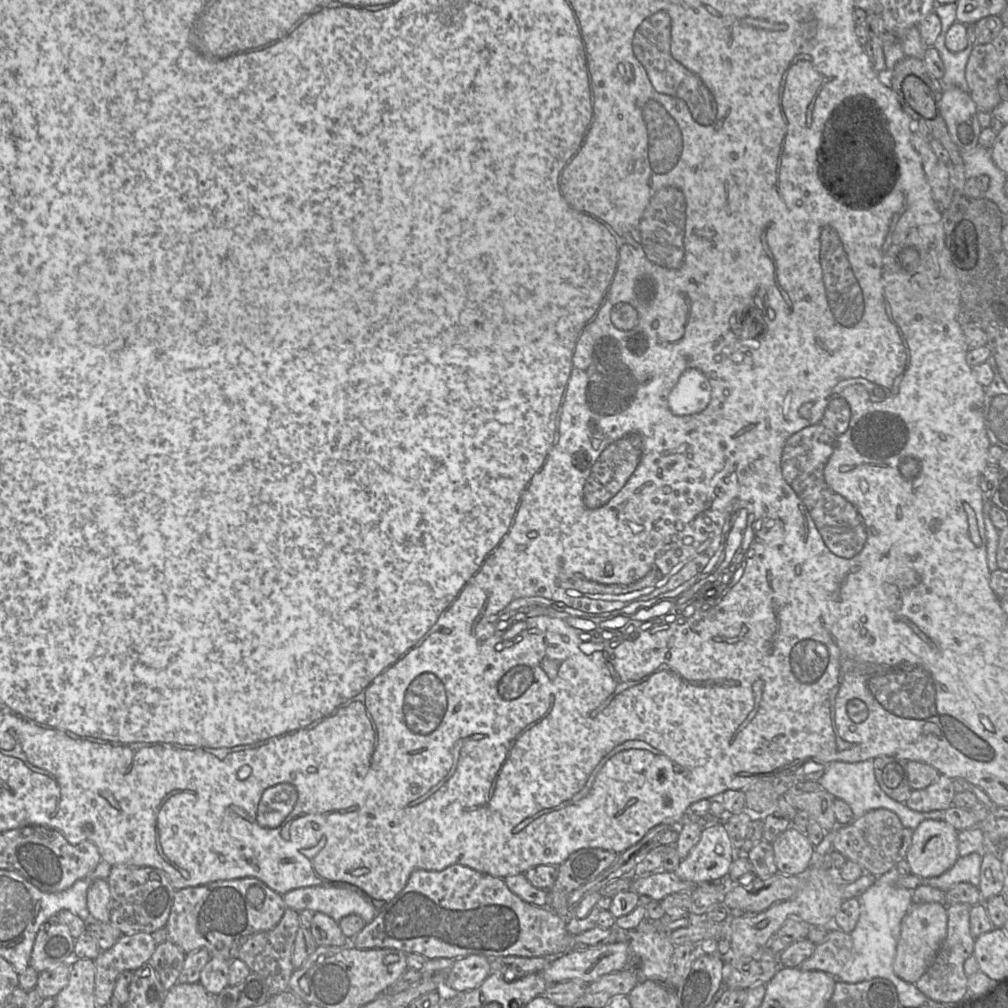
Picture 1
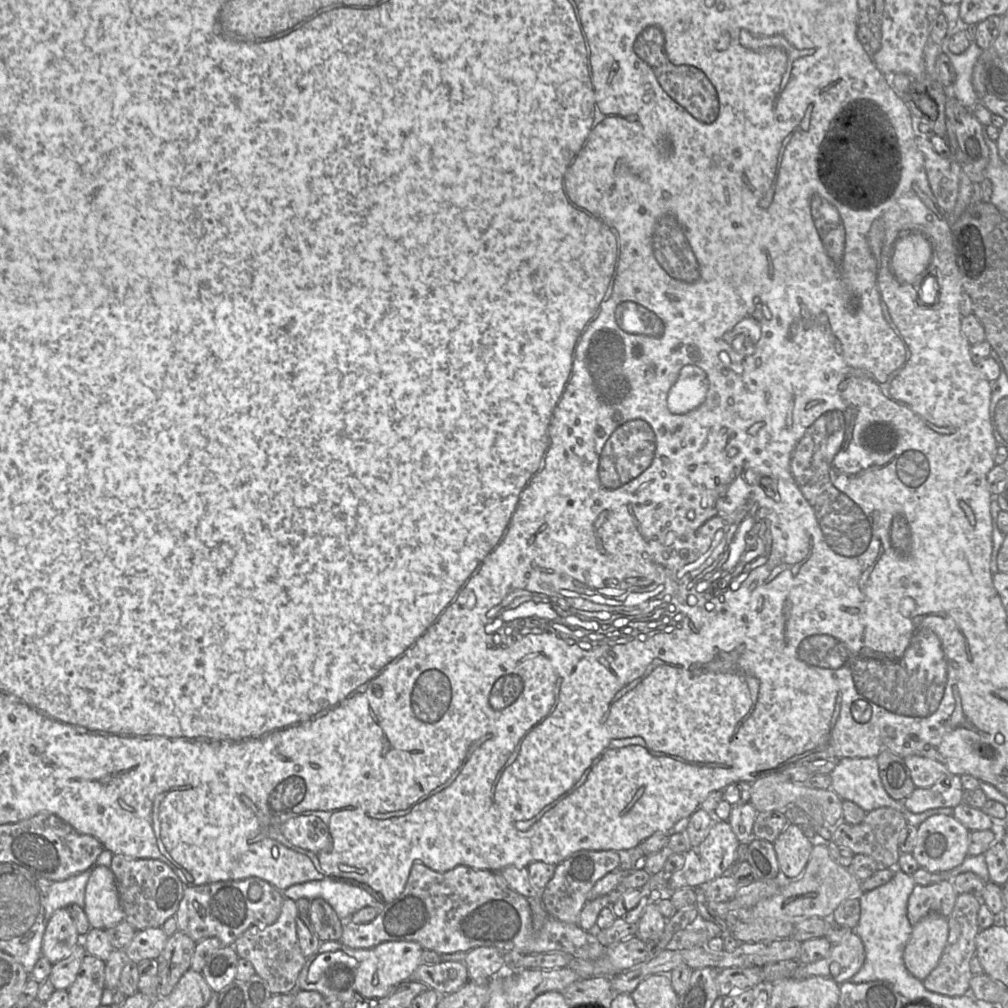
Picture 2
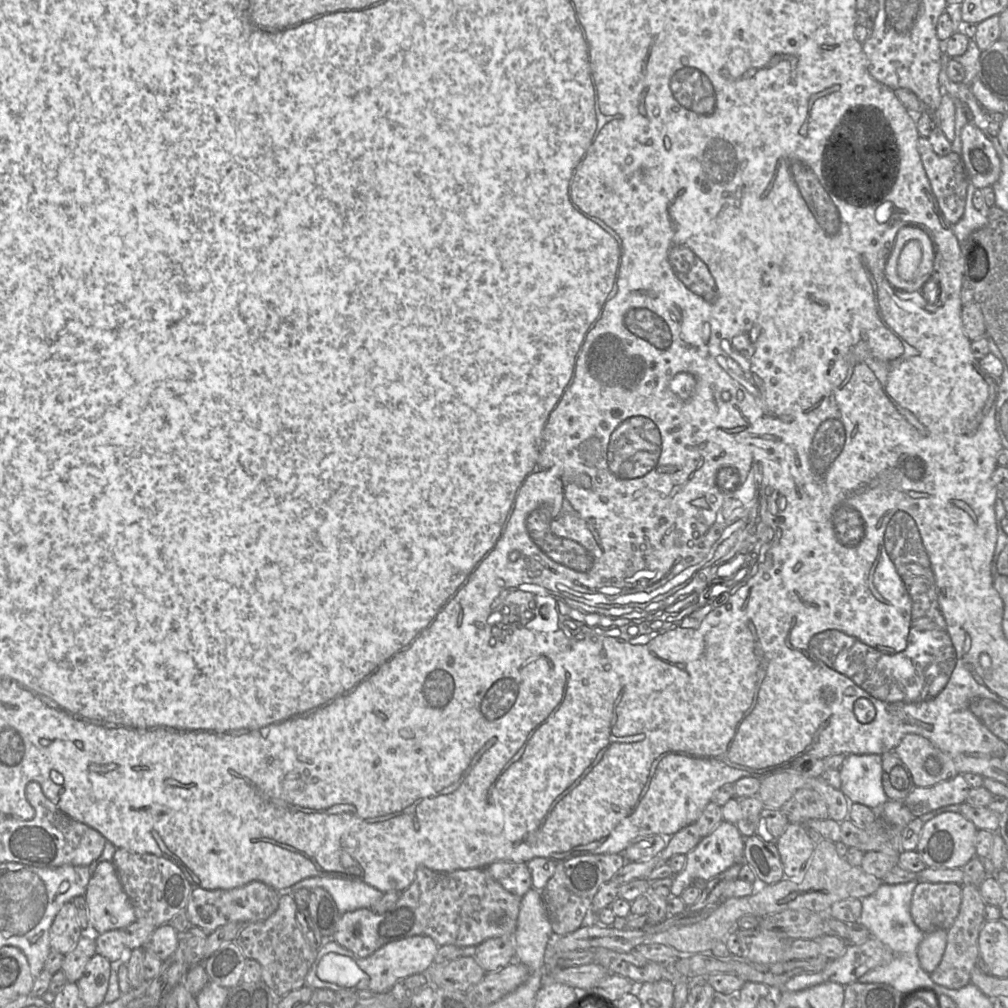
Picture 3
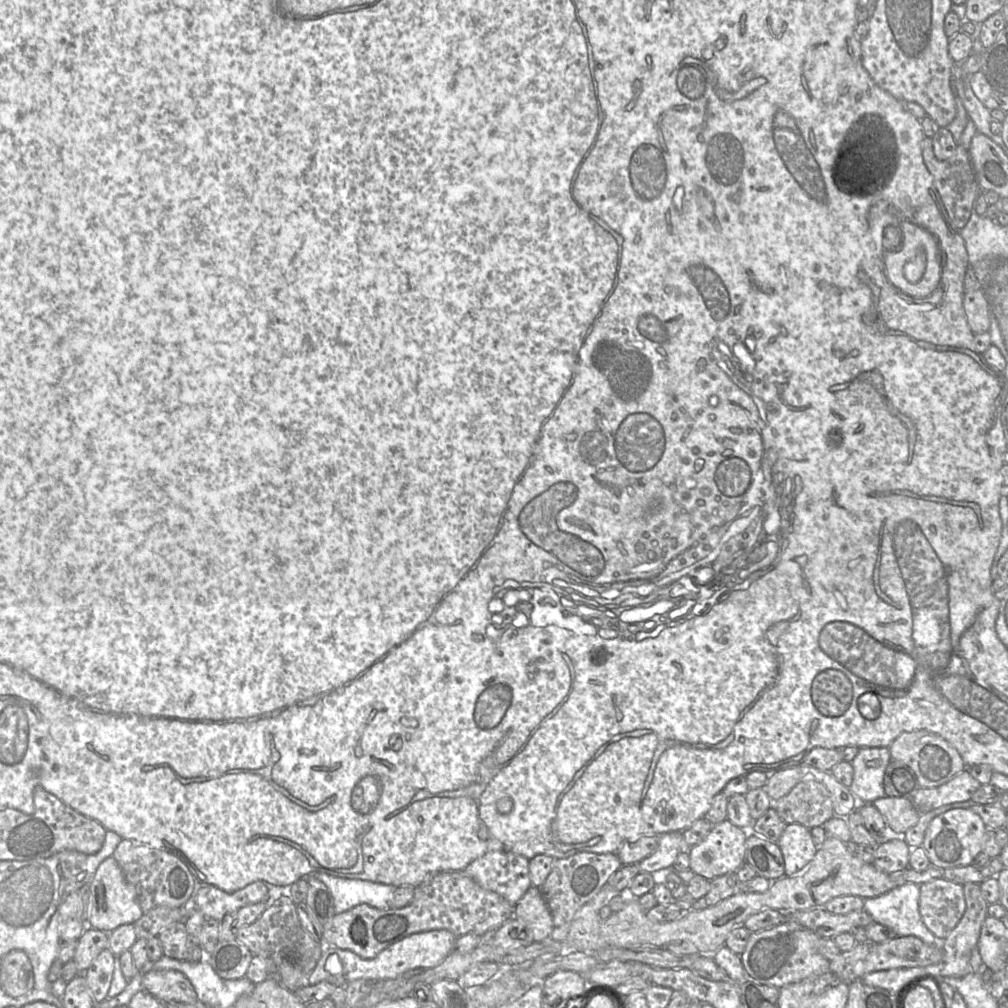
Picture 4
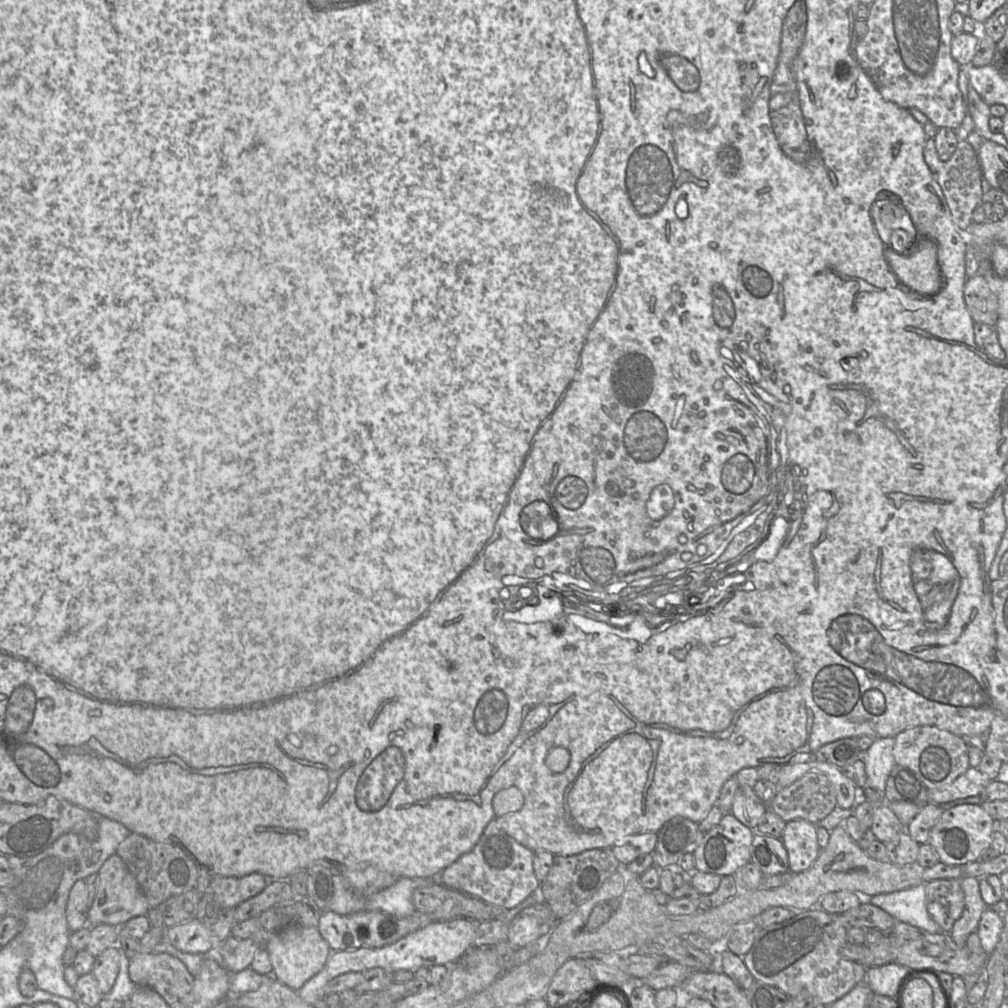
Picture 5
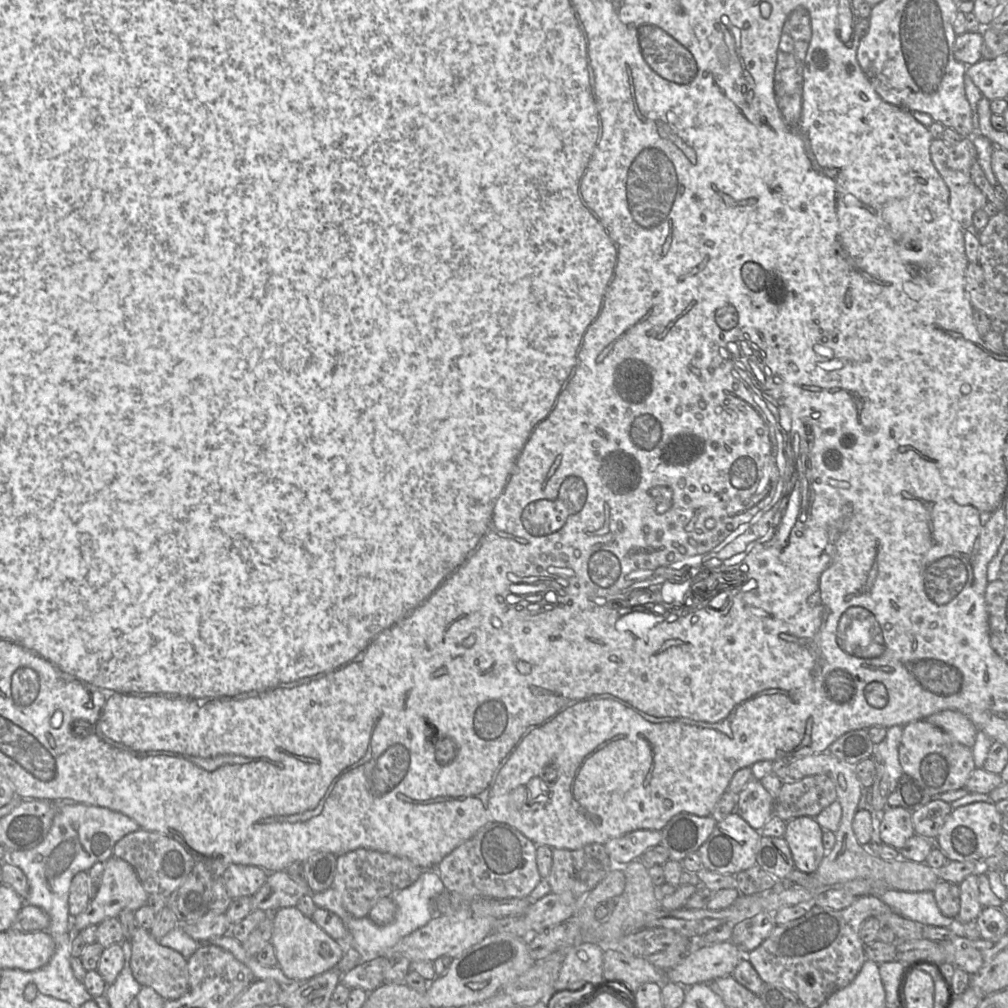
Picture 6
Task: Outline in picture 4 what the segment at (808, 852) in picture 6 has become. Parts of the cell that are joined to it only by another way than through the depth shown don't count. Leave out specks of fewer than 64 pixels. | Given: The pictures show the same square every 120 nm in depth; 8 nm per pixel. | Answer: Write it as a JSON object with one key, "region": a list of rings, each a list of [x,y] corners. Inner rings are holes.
{"region":[[[798,823],[786,824],[777,844],[784,859],[786,876],[803,872],[818,848],[810,829]]]}

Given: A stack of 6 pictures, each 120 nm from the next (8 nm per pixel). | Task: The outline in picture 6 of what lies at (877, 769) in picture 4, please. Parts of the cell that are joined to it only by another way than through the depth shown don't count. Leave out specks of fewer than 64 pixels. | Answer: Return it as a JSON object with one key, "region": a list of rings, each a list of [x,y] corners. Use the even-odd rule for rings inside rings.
{"region":[[[903,726],[887,728],[883,741],[875,746],[873,759],[875,764],[882,763],[886,769],[888,794],[892,792],[903,774],[899,763],[899,745],[902,738]]]}

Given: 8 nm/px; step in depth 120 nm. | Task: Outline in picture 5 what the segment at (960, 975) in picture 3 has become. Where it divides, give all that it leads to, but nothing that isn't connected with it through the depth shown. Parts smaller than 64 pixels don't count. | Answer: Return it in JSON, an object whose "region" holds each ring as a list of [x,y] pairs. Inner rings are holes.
{"region":[[[962,877],[965,906],[962,915],[957,919],[950,931],[953,941],[958,946],[966,946],[968,936],[977,931],[982,913],[988,908],[981,897],[979,879]]]}

